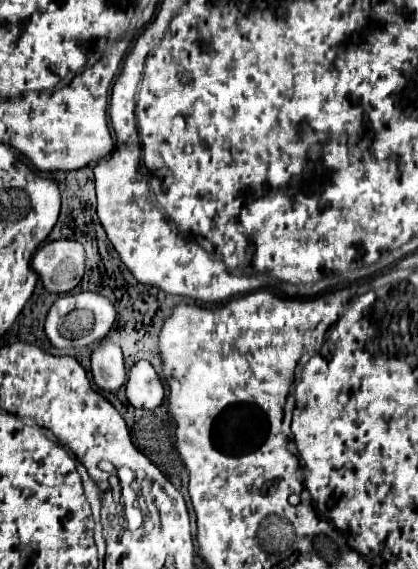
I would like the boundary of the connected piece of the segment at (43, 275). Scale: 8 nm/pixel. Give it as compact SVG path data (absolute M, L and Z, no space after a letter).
M70 239L44 243L36 251L32 267L46 291L68 293L80 283L84 275L84 249L78 241Z

